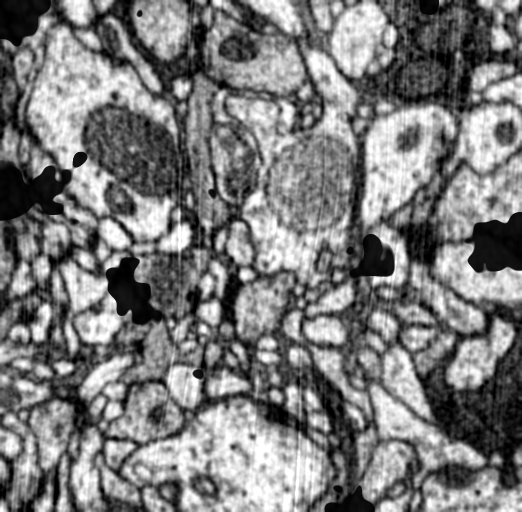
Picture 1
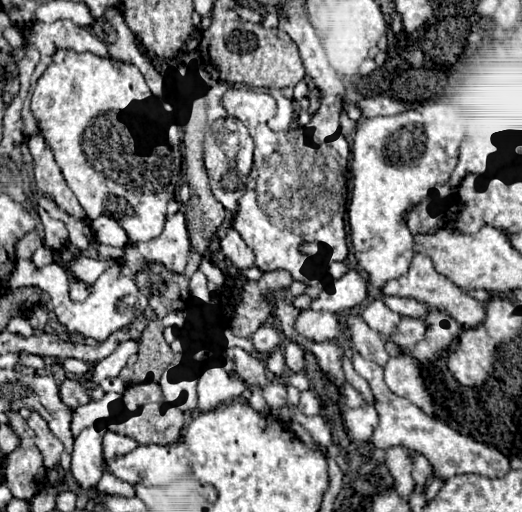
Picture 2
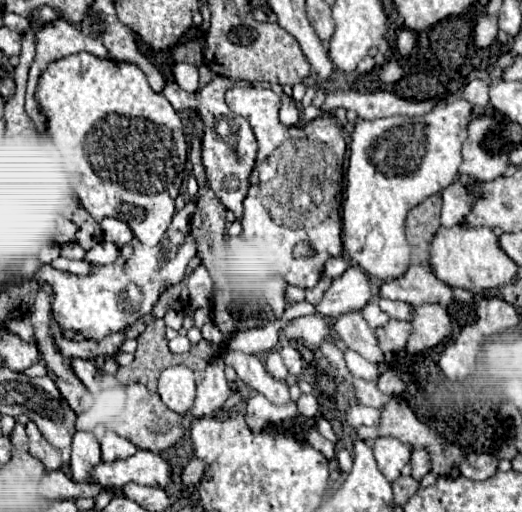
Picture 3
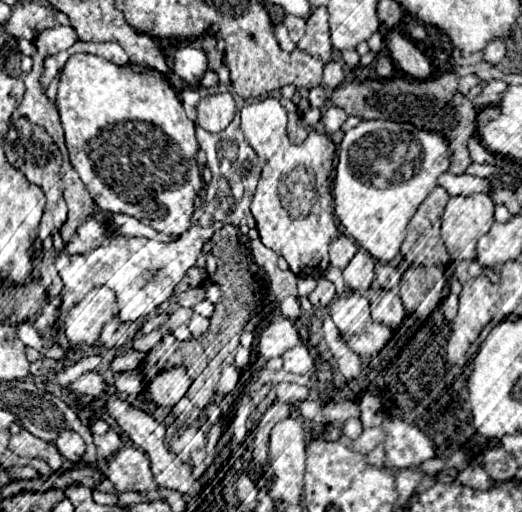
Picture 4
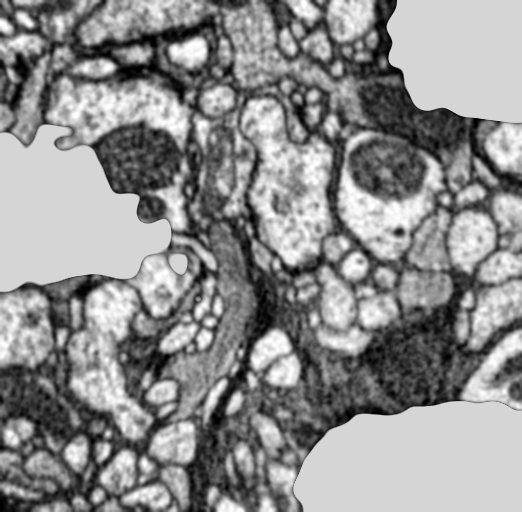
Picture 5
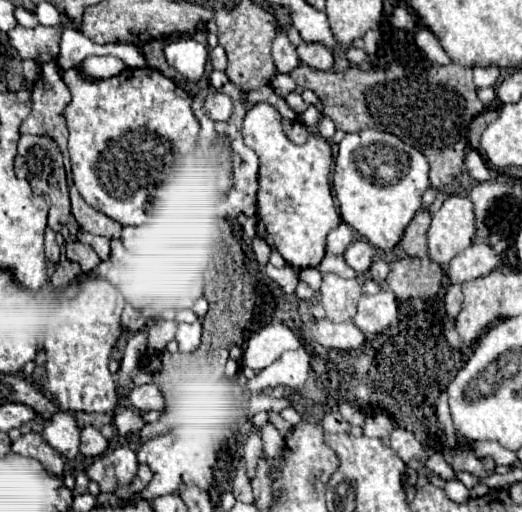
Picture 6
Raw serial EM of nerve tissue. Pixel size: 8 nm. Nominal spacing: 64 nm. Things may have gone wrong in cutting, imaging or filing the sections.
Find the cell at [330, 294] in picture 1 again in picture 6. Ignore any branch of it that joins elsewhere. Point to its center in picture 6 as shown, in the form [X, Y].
[360, 255]

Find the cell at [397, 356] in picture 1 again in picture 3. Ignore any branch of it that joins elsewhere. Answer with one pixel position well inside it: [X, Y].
[390, 383]

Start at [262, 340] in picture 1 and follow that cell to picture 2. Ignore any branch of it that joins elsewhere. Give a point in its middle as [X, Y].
[265, 340]

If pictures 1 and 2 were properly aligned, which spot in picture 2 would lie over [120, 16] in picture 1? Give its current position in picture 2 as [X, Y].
[121, 17]

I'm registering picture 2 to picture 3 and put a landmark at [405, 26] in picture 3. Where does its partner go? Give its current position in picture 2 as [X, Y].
[402, 27]

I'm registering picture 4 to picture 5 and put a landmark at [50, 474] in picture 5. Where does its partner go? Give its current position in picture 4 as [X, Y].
[38, 453]

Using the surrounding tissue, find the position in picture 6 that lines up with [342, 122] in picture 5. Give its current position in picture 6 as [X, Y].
[342, 120]

